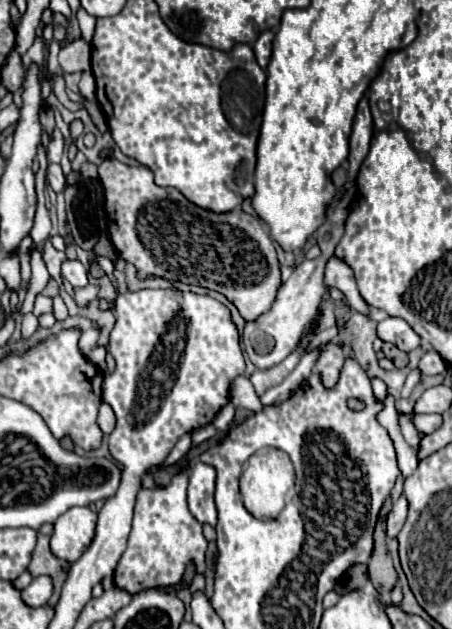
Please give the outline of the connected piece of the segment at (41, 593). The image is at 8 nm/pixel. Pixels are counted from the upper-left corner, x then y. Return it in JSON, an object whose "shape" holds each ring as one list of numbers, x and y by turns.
{"shape":[[38,576,20,594,22,594,22,600,26,606,32,606,32,608,44,606,48,602,48,598,52,596,52,582,48,576]]}

